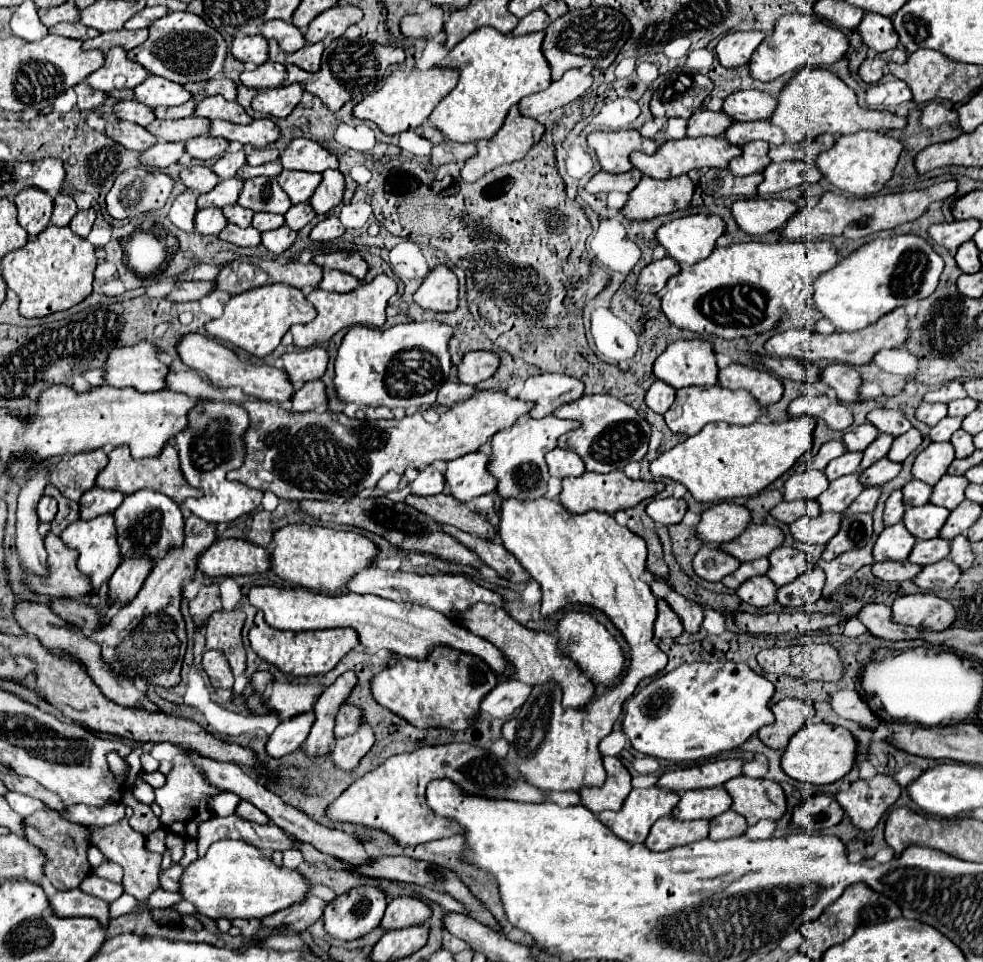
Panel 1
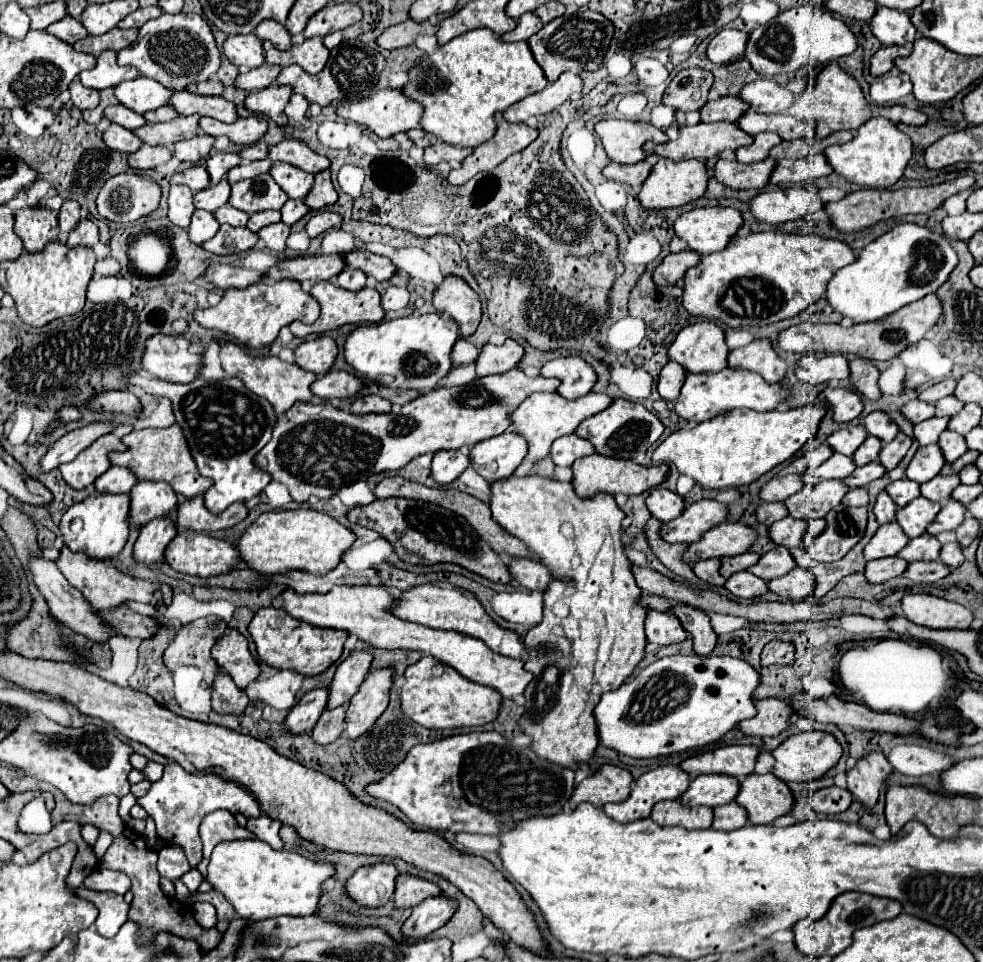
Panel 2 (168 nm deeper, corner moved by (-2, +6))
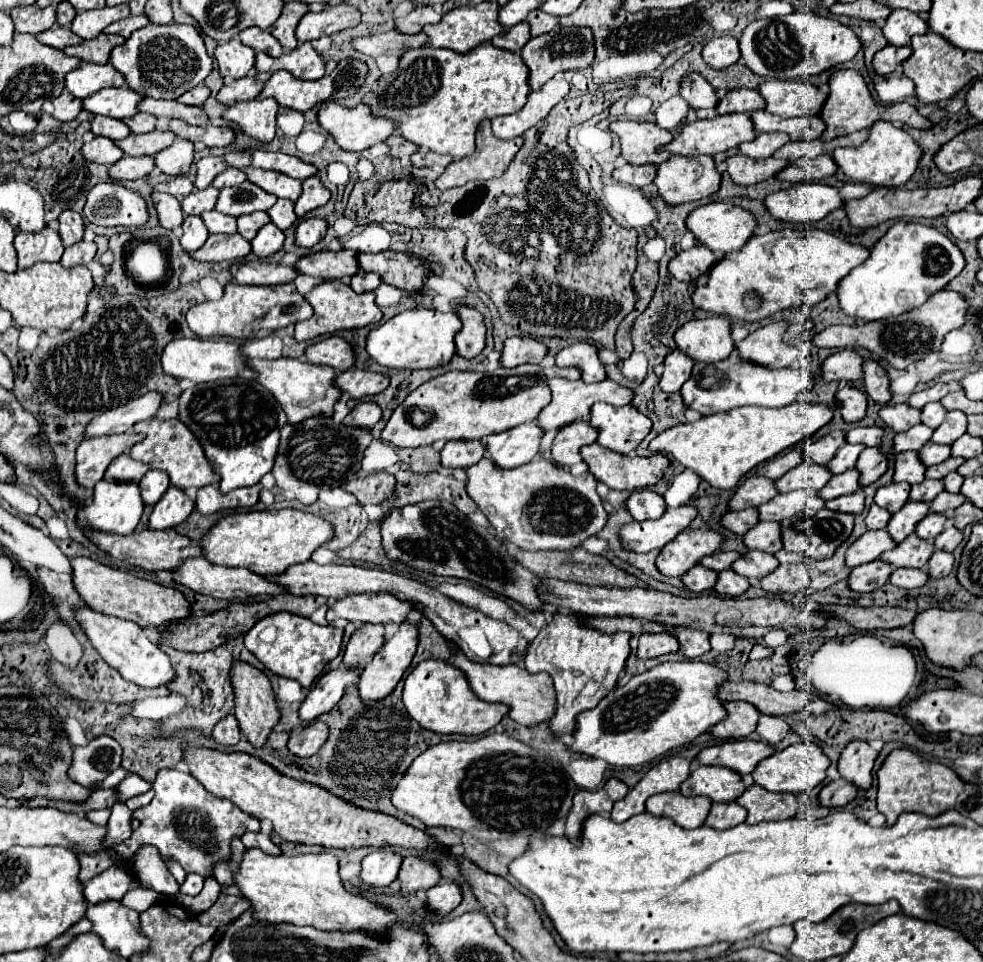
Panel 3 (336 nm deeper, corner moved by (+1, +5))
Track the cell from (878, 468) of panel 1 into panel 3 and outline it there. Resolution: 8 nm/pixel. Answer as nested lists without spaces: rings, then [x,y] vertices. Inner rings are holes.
[[[847,470],[843,474],[837,474],[833,476],[823,488],[821,488],[821,496],[825,500],[833,500],[837,496],[843,496],[843,494],[853,494],[857,492],[861,486],[859,486],[859,478],[861,478],[861,472],[859,470]]]

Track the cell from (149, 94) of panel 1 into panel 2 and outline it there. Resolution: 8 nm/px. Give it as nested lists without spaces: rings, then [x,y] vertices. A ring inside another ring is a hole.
[[[136,77],[114,87],[114,97],[118,103],[136,113],[146,113],[166,105],[170,95],[170,89],[158,85],[156,81],[150,81],[148,77]]]

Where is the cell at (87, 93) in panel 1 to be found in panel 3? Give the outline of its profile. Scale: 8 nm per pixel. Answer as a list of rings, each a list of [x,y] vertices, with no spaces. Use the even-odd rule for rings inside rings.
[[[65,90],[61,96],[57,96],[57,98],[53,100],[53,104],[55,104],[53,116],[55,116],[57,120],[61,120],[61,122],[75,120],[77,114],[83,110],[83,108],[81,108],[81,106],[83,106],[83,100],[75,98],[75,96],[69,94],[67,90]]]

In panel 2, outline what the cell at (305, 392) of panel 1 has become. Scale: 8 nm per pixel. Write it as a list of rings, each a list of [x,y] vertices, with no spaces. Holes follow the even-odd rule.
[[[332,369],[326,375],[318,377],[318,381],[312,385],[312,391],[320,399],[330,399],[330,397],[346,399],[346,397],[358,395],[364,387],[366,387],[364,381],[358,379],[356,375]]]

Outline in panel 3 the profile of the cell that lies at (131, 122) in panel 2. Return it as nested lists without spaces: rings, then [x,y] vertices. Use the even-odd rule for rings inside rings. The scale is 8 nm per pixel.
[[[95,116],[91,120],[91,130],[97,136],[107,136],[107,138],[113,138],[113,140],[121,140],[131,132],[129,126],[123,120],[109,118],[109,116]]]

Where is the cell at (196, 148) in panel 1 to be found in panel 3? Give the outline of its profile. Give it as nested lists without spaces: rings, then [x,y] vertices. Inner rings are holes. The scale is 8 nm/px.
[[[177,138],[177,142],[173,142],[173,146],[161,150],[155,156],[155,166],[159,166],[161,172],[165,172],[169,176],[187,174],[189,166],[193,164],[193,156],[195,156],[193,142],[189,142],[185,138]]]

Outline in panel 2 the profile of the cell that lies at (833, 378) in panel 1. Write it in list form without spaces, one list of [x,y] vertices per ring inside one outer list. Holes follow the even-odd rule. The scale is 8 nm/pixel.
[[[860,357],[850,361],[850,381],[862,397],[868,397],[874,401],[880,399],[882,393],[878,389],[878,377],[880,377],[880,371],[870,361]]]

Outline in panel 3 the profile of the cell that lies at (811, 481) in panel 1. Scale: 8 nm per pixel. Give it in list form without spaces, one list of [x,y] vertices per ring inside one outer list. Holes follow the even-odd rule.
[[[751,476],[747,478],[737,492],[733,494],[729,506],[731,510],[743,510],[743,508],[757,508],[777,496],[777,486],[773,480],[765,476]]]

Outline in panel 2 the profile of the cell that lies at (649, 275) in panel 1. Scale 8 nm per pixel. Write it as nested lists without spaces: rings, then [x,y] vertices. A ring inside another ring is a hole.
[[[690,249],[680,253],[670,253],[654,271],[654,283],[656,285],[676,285],[684,273],[690,267],[696,267],[700,263],[700,255],[692,253]]]

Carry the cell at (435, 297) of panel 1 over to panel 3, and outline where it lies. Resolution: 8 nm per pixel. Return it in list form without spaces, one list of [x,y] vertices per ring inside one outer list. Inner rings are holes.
[[[457,304],[455,314],[461,318],[463,326],[455,336],[457,354],[463,358],[473,358],[485,348],[485,324],[481,312],[467,304]]]

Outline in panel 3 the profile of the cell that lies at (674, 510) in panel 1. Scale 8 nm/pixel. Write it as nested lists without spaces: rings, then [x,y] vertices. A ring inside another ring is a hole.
[[[649,488],[633,492],[627,500],[627,510],[633,514],[635,520],[657,520],[665,514],[667,504],[665,498]]]

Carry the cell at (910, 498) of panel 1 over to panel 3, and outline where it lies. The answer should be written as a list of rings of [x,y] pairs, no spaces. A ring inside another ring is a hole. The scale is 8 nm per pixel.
[[[893,482],[889,486],[883,486],[877,490],[875,494],[875,504],[887,508],[891,514],[895,514],[897,510],[901,510],[905,506],[905,502],[909,500],[909,492],[911,492],[911,484],[909,482]]]

